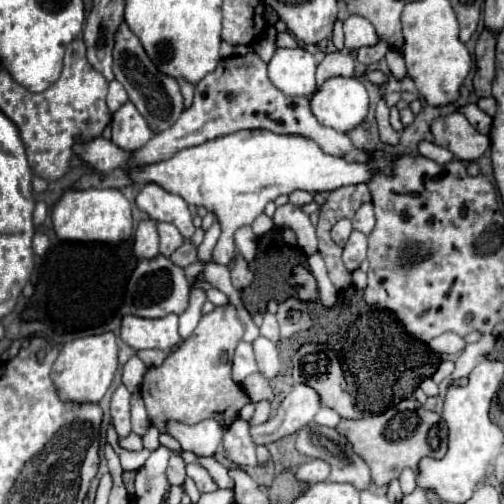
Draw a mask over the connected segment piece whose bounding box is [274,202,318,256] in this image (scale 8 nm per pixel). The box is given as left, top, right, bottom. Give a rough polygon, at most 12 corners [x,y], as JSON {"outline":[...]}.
{"outline":[[290,202],[274,214],[274,224],[294,230],[306,256],[318,250],[308,214]]}

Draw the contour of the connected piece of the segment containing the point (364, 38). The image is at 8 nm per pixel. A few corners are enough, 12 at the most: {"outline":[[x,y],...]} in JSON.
{"outline":[[362,16],[344,20],[344,46],[358,50],[378,40]]}

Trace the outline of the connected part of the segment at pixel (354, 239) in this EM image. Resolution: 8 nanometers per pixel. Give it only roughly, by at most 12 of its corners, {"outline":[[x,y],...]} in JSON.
{"outline":[[354,230],[342,260],[348,272],[366,258],[368,236]]}

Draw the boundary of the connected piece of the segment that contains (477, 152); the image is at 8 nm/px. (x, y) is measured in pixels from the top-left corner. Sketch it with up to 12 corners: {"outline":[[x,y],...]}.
{"outline":[[462,114],[430,124],[434,142],[464,162],[490,146]]}

